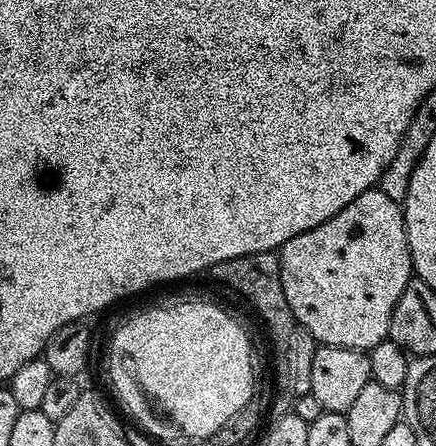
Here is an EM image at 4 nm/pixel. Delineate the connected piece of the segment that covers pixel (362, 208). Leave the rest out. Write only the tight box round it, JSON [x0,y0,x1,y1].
[277,189,413,352]

